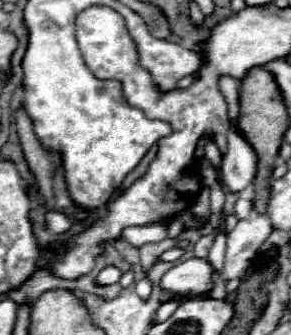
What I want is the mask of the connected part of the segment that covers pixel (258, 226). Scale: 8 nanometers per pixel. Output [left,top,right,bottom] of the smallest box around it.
[161,214,272,303]

